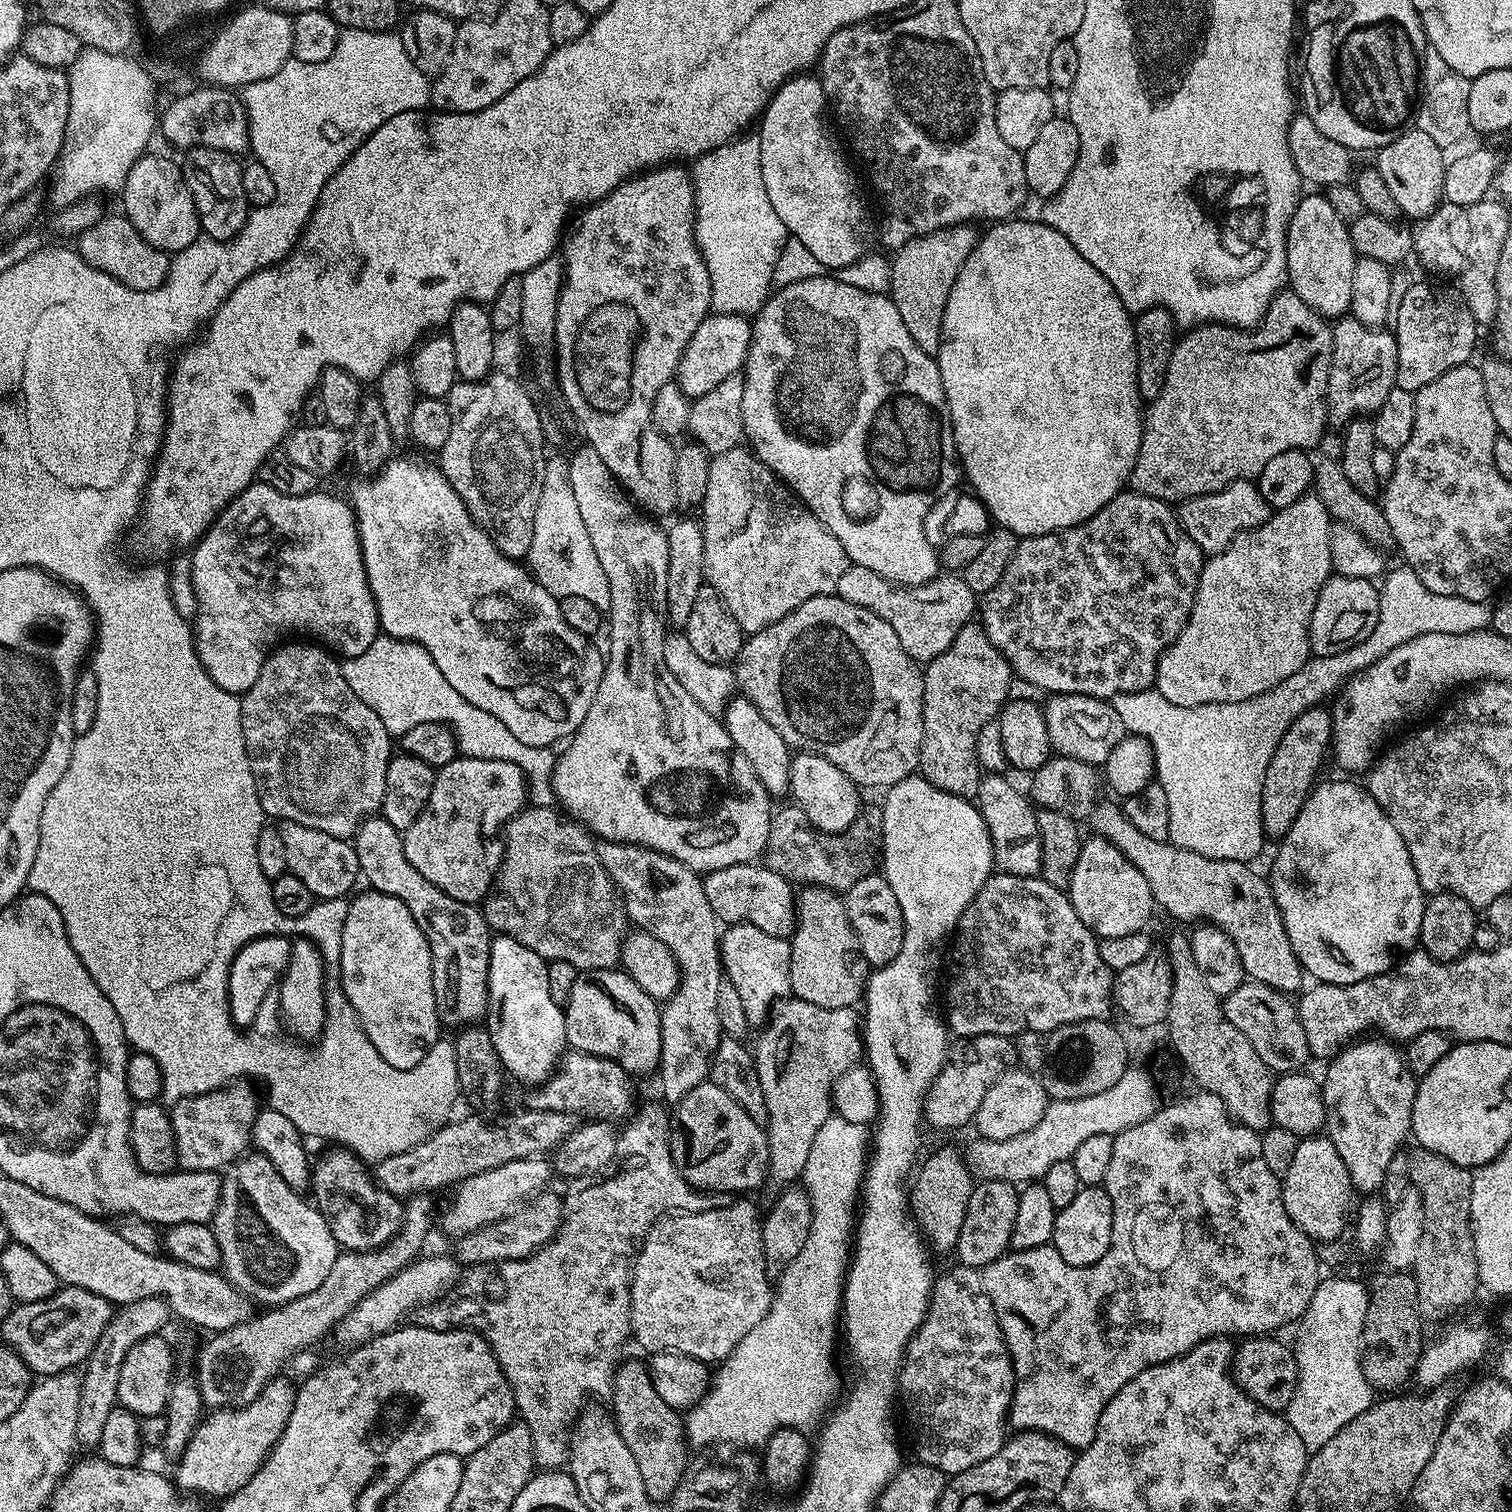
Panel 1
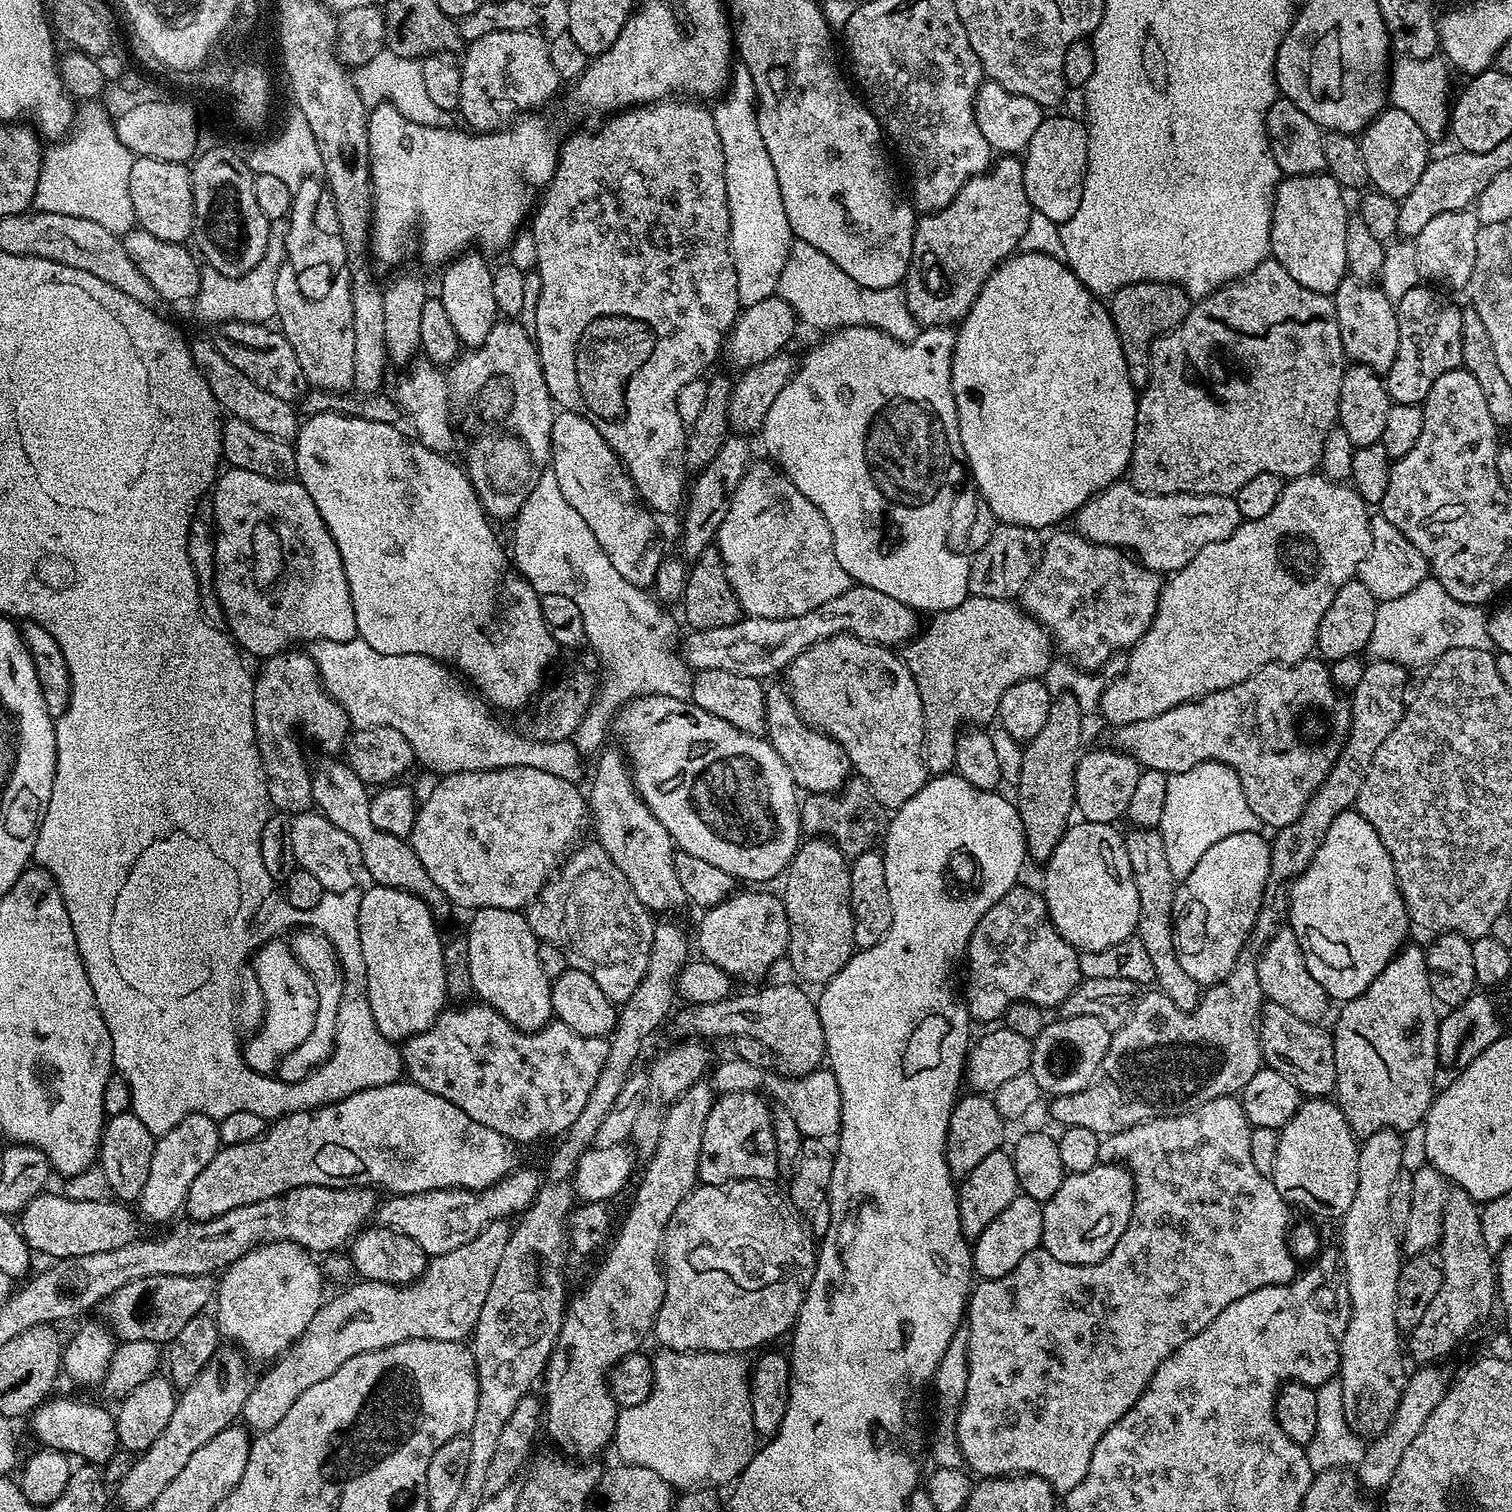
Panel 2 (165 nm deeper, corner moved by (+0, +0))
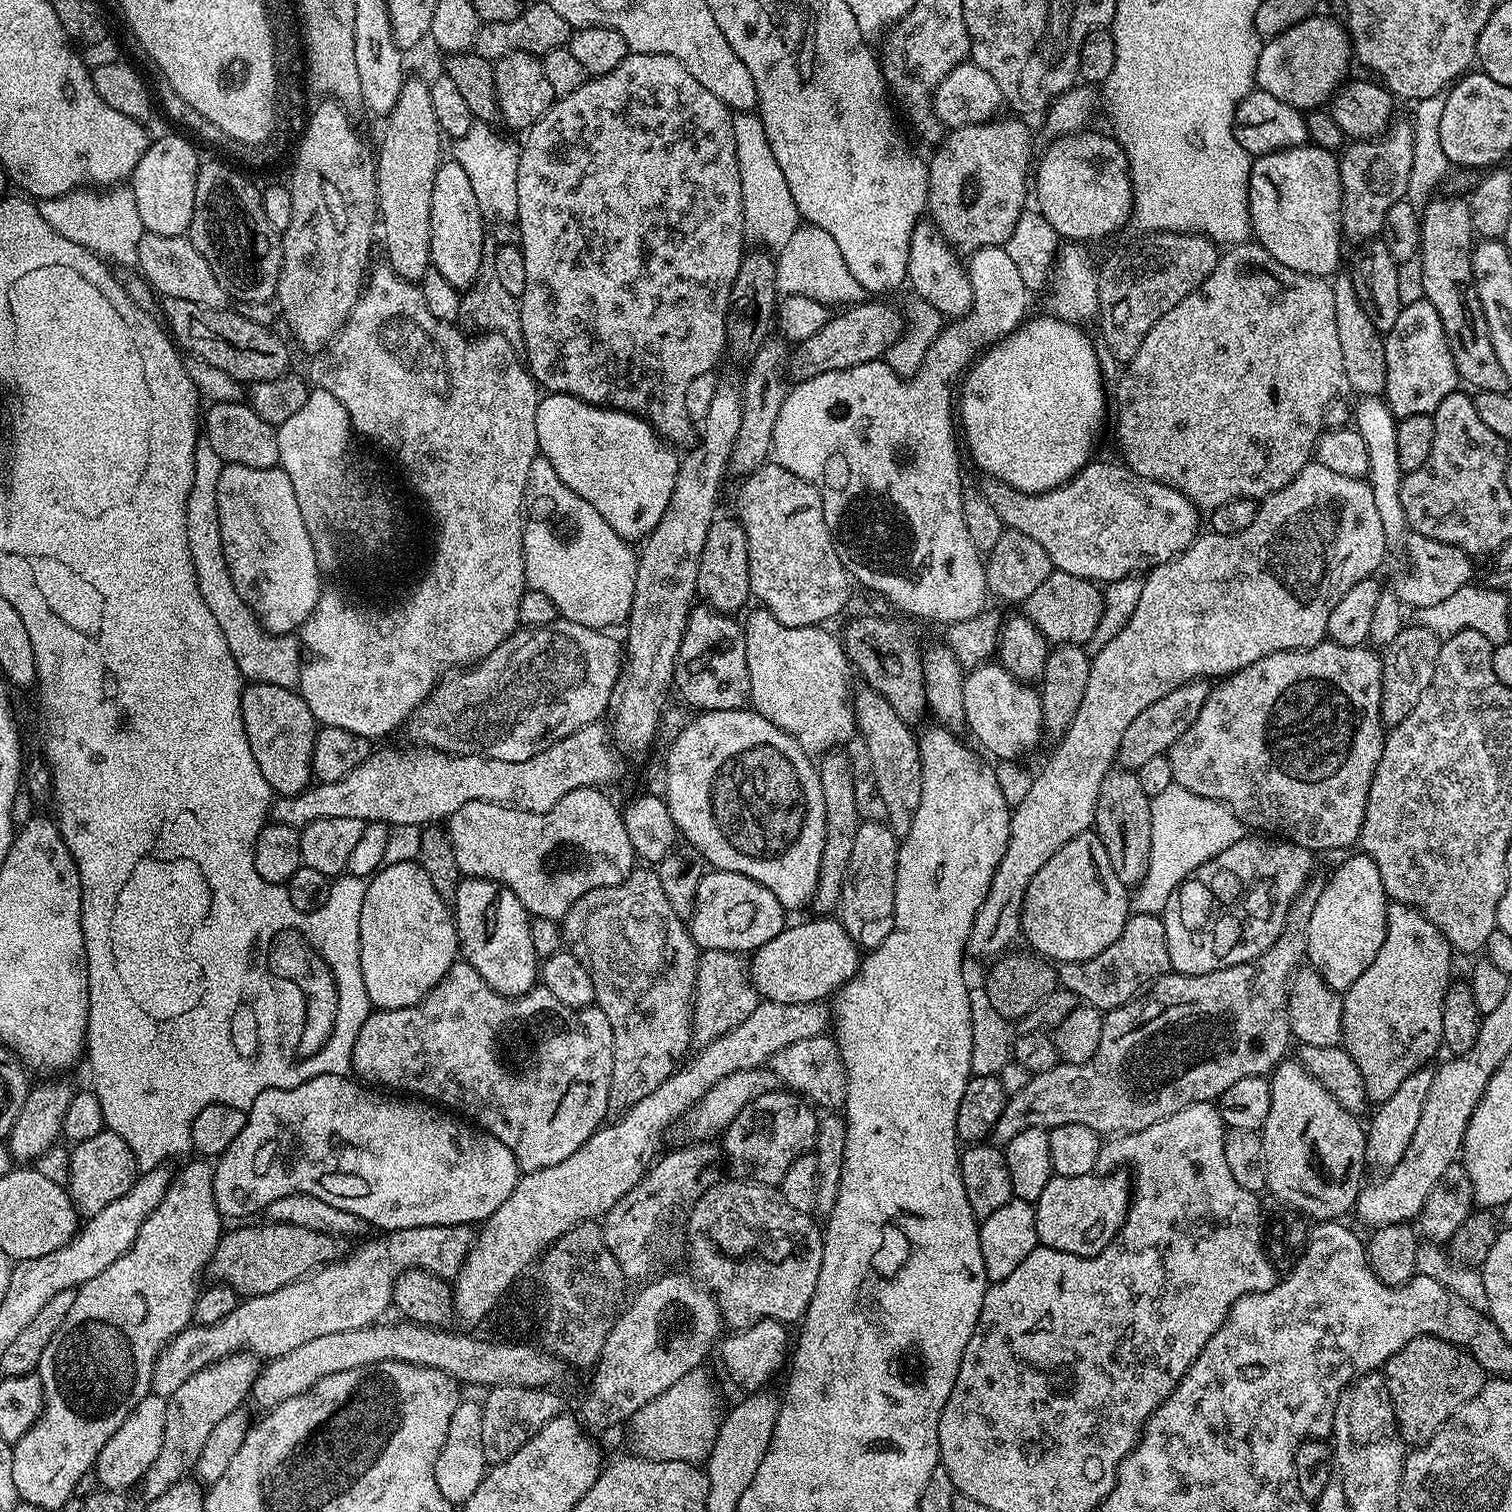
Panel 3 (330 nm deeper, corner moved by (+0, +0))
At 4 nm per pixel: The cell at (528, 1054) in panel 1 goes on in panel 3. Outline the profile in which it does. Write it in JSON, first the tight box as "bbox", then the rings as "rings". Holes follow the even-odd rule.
{"bbox":[454,879,538,996],"rings":[[[461,879],[454,919],[463,963],[474,966],[494,991],[503,996],[521,996],[537,987],[538,961],[530,938],[530,913],[508,887],[493,880]]]}

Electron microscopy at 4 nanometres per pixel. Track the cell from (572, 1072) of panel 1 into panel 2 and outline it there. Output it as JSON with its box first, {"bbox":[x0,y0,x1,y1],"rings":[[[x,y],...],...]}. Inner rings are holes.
{"bbox":[402,1003,607,1145],"rings":[[[472,1003],[445,1007],[440,1017],[429,1028],[422,1030],[422,1034],[414,1034],[403,1041],[402,1055],[407,1079],[422,1086],[422,1090],[430,1090],[430,1094],[438,1094],[438,1098],[446,1098],[446,1102],[454,1102],[454,1106],[470,1114],[474,1122],[482,1122],[482,1126],[498,1130],[498,1134],[517,1145],[550,1135],[552,1103],[560,1104],[563,1100],[582,1102],[590,1098],[590,1090],[594,1090],[598,1074],[602,1074],[602,1066],[606,1062],[607,1039],[578,1034],[558,1019],[553,1019],[537,1032],[523,1032],[506,1022],[506,1018],[502,1018],[498,1010],[490,1005]]]}

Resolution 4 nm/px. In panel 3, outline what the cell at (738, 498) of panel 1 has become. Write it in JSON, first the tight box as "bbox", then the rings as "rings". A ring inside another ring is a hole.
{"bbox":[738,462,850,628],"rings":[[[766,462],[757,472],[749,472],[741,484],[744,485],[740,488],[738,519],[748,539],[752,596],[760,599],[759,603],[786,626],[811,628],[828,622],[824,620],[838,615],[848,604],[850,577],[842,566],[842,558],[838,558],[832,531],[826,526],[818,490],[775,462]]]}

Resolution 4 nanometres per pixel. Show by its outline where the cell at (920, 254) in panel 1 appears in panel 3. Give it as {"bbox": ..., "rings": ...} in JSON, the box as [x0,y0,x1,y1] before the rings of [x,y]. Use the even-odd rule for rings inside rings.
{"bbox":[927,118,1034,254],"rings":[[[993,118],[983,124],[967,124],[951,129],[943,137],[939,145],[941,148],[933,154],[932,160],[930,156],[927,211],[931,223],[935,224],[944,241],[960,254],[971,254],[986,246],[1004,246],[1018,226],[1019,216],[1026,209],[1024,199],[1030,196],[1030,169],[1034,164],[1032,132],[1020,121],[1023,119],[1000,119]]]}

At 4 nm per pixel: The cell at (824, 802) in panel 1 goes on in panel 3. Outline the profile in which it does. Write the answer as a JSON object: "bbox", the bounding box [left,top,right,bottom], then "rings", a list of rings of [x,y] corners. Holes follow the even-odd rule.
{"bbox":[742,606,858,758],"rings":[[[760,606],[757,609],[742,624],[746,638],[746,666],[750,670],[751,707],[762,714],[762,718],[774,722],[774,726],[790,734],[790,738],[794,738],[794,742],[798,742],[798,746],[802,746],[802,750],[813,758],[847,745],[857,735],[858,729],[850,692],[848,696],[850,665],[841,637],[831,636],[824,626],[786,626],[778,622],[778,618],[774,618],[774,614],[770,614],[767,608]]]}

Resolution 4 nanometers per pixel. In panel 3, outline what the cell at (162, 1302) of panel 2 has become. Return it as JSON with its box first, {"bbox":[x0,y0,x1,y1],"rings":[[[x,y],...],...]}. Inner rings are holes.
{"bbox":[206,1222,341,1297],"rings":[[[264,1222],[261,1228],[236,1228],[221,1235],[206,1272],[213,1281],[233,1288],[237,1297],[265,1296],[333,1263],[341,1255],[336,1244],[337,1237],[292,1224]]]}

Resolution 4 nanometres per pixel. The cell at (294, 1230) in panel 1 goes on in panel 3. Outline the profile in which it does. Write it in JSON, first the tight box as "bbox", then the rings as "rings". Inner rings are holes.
{"bbox":[142,1352,262,1498],"rings":[[[233,1352],[232,1355],[216,1361],[209,1368],[194,1373],[174,1394],[167,1397],[166,1406],[166,1438],[162,1438],[162,1450],[158,1458],[154,1458],[154,1466],[144,1476],[142,1489],[148,1498],[166,1494],[170,1486],[185,1479],[195,1469],[198,1458],[202,1454],[202,1446],[206,1446],[206,1438],[226,1414],[237,1411],[243,1400],[249,1399],[256,1377],[260,1375],[262,1364],[251,1352]]]}

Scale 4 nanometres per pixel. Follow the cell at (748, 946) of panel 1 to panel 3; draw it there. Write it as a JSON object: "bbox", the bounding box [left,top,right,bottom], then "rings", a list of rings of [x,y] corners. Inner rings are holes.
{"bbox":[690,871,786,954],"rings":[[[705,871],[698,882],[696,905],[692,911],[690,931],[692,941],[701,950],[722,950],[737,954],[751,954],[756,949],[766,946],[786,927],[786,910],[766,886],[746,878],[746,874]]]}

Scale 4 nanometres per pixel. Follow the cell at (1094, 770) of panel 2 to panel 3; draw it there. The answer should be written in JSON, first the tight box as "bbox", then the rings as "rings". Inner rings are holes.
{"bbox":[1118,679,1210,770],"rings":[[[1207,679],[1192,680],[1188,684],[1170,690],[1170,694],[1158,698],[1154,706],[1146,706],[1146,710],[1142,710],[1142,714],[1138,714],[1134,722],[1130,722],[1126,734],[1122,734],[1118,753],[1119,767],[1139,770],[1148,759],[1165,755],[1168,749],[1174,746],[1174,742],[1178,742],[1181,734],[1191,726],[1194,718],[1198,718],[1209,691],[1210,684]]]}

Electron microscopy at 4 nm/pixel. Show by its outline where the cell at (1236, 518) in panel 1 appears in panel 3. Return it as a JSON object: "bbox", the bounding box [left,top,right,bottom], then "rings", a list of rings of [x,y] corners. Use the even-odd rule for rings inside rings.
{"bbox":[982,462,1202,582],"rings":[[[1089,462],[1077,476],[1073,476],[1072,479],[1068,480],[1061,488],[1055,488],[1049,492],[1037,492],[1035,494],[1031,492],[1019,492],[1010,487],[1010,485],[999,482],[988,482],[988,485],[983,485],[982,491],[990,502],[990,506],[994,506],[994,510],[998,510],[998,518],[1002,518],[1005,529],[1013,528],[1022,534],[1030,534],[1030,538],[1034,538],[1034,542],[1038,542],[1038,546],[1042,546],[1042,550],[1046,550],[1046,554],[1050,554],[1050,562],[1052,563],[1053,569],[1065,572],[1066,574],[1074,574],[1083,580],[1111,582],[1124,579],[1127,576],[1147,574],[1151,572],[1153,568],[1170,562],[1175,556],[1181,556],[1185,550],[1195,542],[1196,537],[1201,535],[1202,527],[1200,528],[1200,516],[1202,516],[1202,512],[1201,509],[1192,503],[1190,498],[1186,498],[1181,492],[1174,490],[1170,486],[1166,486],[1162,482],[1154,482],[1153,480],[1142,478],[1123,463],[1096,463],[1097,462]]]}

